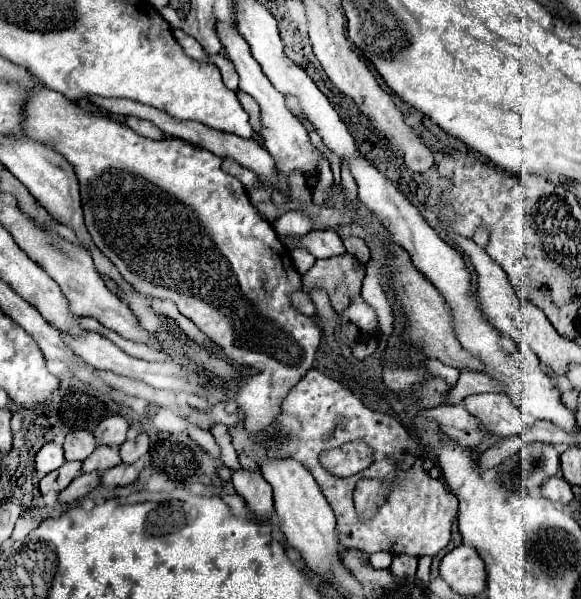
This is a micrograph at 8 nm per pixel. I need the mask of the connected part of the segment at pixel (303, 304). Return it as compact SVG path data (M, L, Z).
M298 291L296 295L292 295L292 303L294 303L294 307L300 309L302 313L306 313L306 315L310 315L310 317L318 317L314 303L310 301L310 297L308 297L304 291Z

